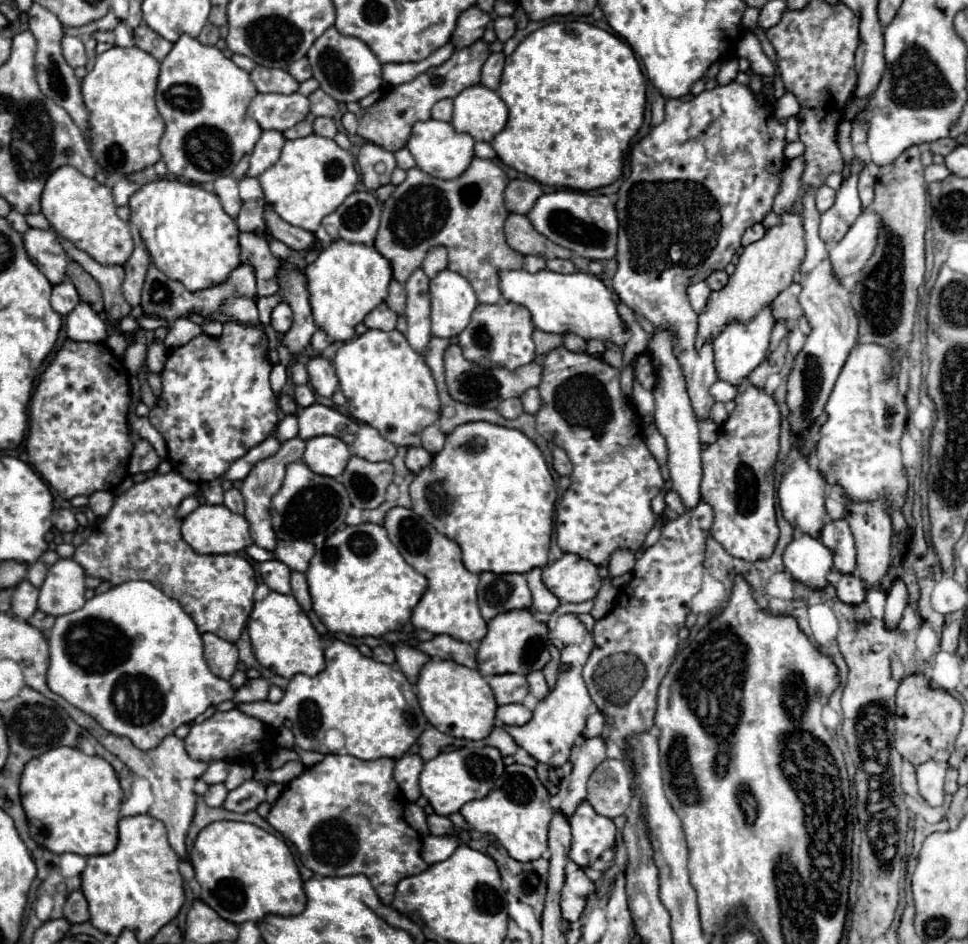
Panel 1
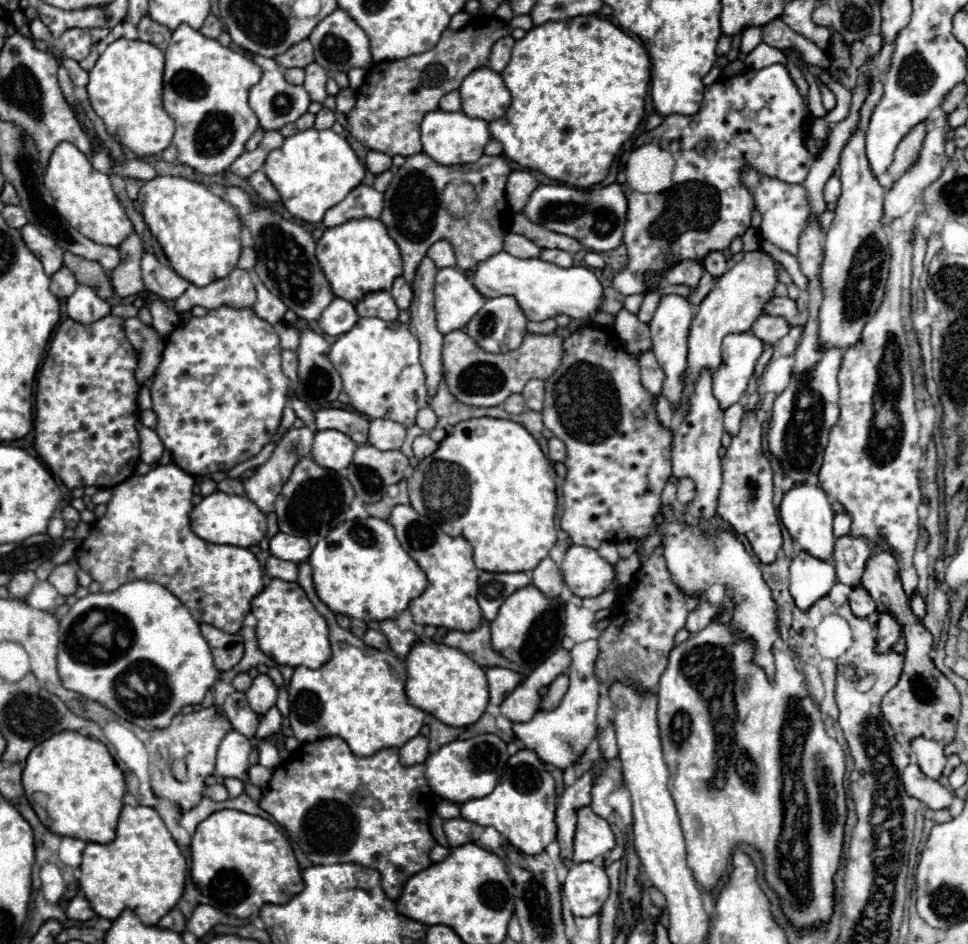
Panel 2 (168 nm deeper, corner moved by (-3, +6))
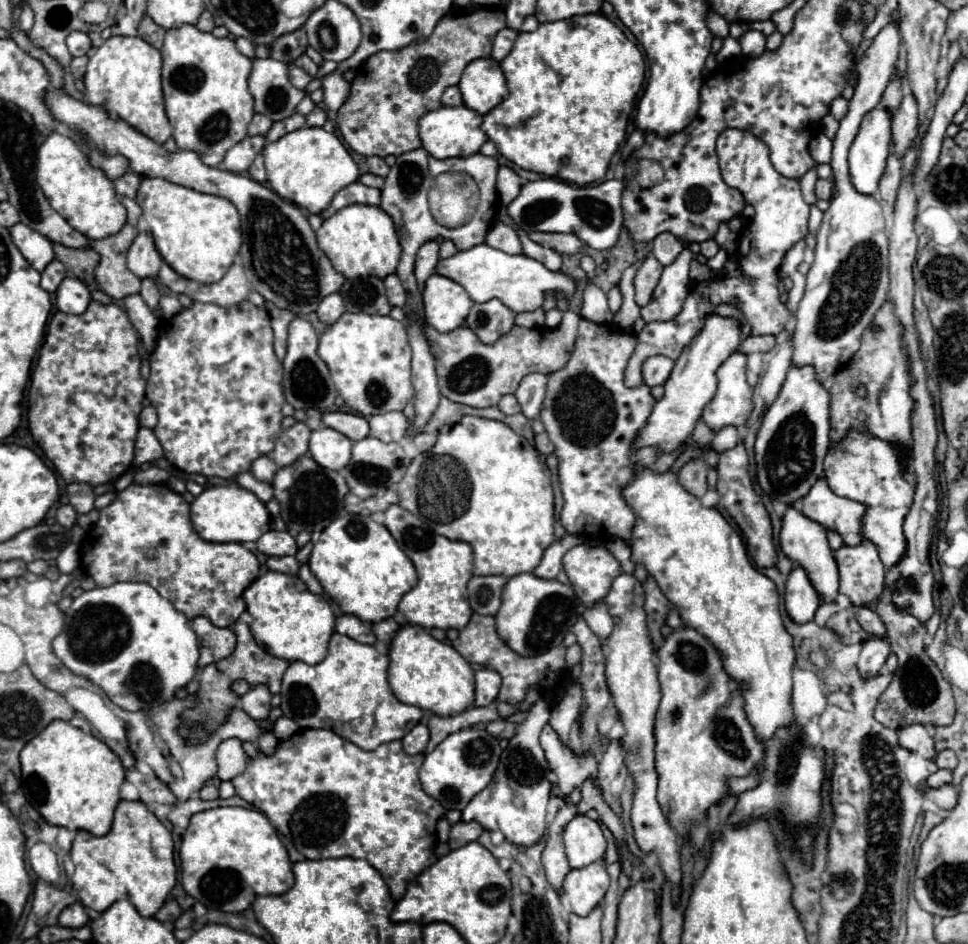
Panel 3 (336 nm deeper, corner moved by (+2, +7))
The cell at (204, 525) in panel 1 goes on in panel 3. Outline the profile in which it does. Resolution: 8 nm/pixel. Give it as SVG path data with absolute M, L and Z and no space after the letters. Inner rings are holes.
M237 484L213 486L203 490L191 504L191 524L207 542L257 542L269 530L269 512L265 504Z

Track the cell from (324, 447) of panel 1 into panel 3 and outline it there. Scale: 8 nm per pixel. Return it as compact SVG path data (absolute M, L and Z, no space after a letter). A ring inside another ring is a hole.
M319 428L311 432L309 454L319 466L329 470L341 470L351 458L353 442L333 428Z

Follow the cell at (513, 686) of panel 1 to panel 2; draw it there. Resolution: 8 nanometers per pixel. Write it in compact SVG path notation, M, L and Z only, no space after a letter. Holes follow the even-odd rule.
M490 667L486 669L486 679L488 679L490 705L500 705L518 687L522 675L504 667Z

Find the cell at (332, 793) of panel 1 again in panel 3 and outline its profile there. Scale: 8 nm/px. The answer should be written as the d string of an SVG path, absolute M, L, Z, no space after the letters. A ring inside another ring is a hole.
M299 730L289 740L279 742L273 756L259 752L257 758L247 758L247 770L231 782L237 794L261 810L305 858L363 858L383 876L393 900L401 900L407 884L437 860L433 854L437 844L435 824L445 816L445 808L419 782L421 764L423 754L405 754L399 740L367 752L333 730Z

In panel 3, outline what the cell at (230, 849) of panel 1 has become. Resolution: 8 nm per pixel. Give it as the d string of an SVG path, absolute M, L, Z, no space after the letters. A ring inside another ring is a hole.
M239 806L213 808L191 818L181 842L181 882L189 896L223 912L245 912L255 896L285 894L295 876L277 830L263 812Z

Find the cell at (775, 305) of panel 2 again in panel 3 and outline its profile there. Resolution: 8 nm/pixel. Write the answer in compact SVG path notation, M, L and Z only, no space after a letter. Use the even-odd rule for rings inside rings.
M725 130L717 140L717 154L721 174L727 186L737 188L745 202L755 208L755 218L749 228L739 238L739 268L745 276L753 278L753 286L747 286L743 278L719 278L717 282L699 282L691 286L691 292L685 300L681 314L669 322L649 322L637 334L637 348L629 360L625 372L625 384L635 388L641 386L641 364L645 358L661 354L671 360L677 360L681 350L701 332L703 320L707 314L713 314L719 302L729 302L739 306L743 318L751 324L751 334L779 334L785 330L791 312L779 298L779 264L785 252L807 236L809 222L809 204L803 200L799 190L799 180L789 180L781 176L771 160L767 146L745 130Z

